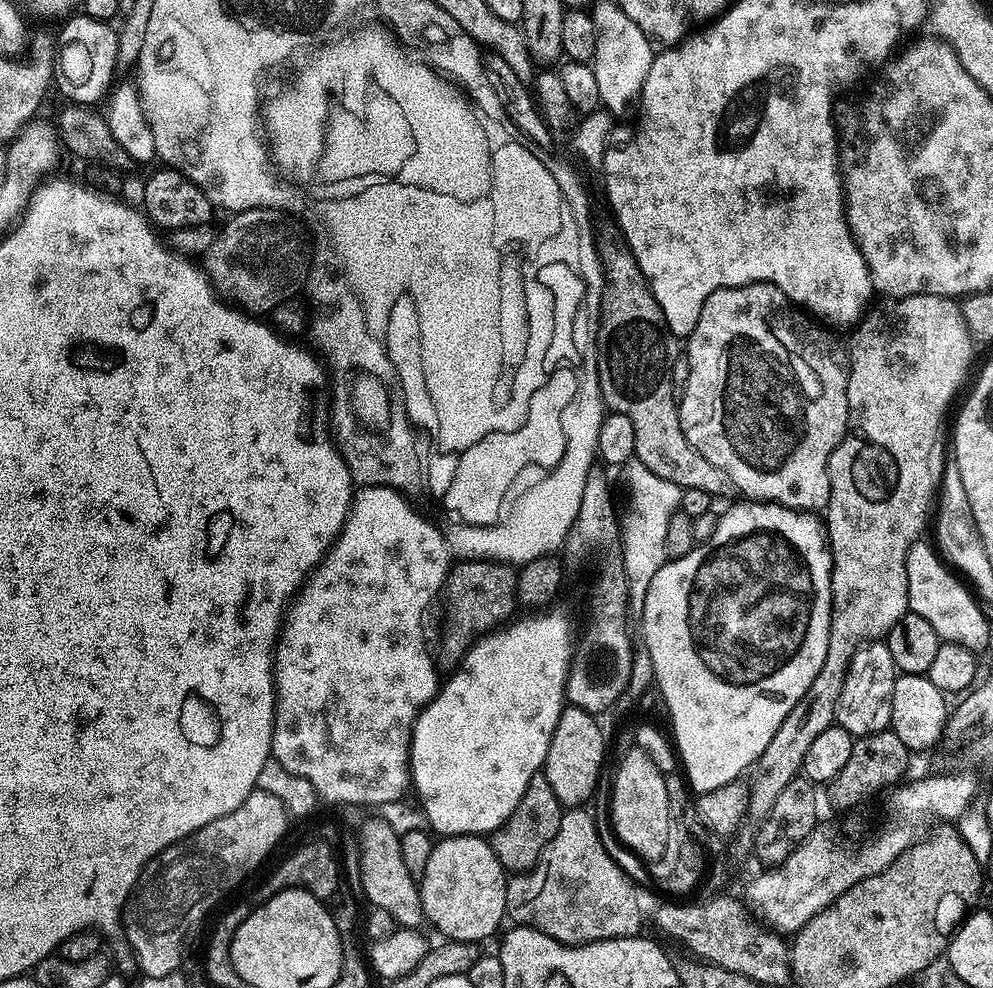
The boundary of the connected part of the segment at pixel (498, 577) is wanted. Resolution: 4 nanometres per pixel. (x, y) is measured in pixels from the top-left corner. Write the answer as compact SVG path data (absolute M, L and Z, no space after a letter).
M468 560L453 565L446 581L448 605L444 608L444 637L440 640L440 652L446 663L459 665L473 640L501 627L513 615L511 612L518 608L516 573L517 569L513 565L499 564L496 560Z

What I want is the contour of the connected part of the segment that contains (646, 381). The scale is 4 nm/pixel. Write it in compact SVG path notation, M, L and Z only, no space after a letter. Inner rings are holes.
M623 243L602 244L601 258L604 266L604 292L601 294L601 310L598 313L600 319L600 329L594 335L594 341L597 344L597 374L600 390L605 405L611 411L618 414L626 414L626 418L630 418L631 424L634 425L634 446L636 447L635 459L640 460L654 474L658 474L658 478L666 478L666 482L674 482L674 486L678 486L681 490L689 488L690 490L704 490L706 494L710 494L714 498L720 498L727 492L730 492L730 485L726 477L722 474L722 470L718 470L718 466L710 466L710 462L706 462L706 458L702 458L702 454L698 454L694 450L694 446L690 446L690 442L686 442L686 434L680 425L680 410L678 407L678 392L672 387L672 371L674 370L674 362L681 355L682 348L678 345L677 337L666 326L662 310L658 306L658 302L654 298L652 288L648 285L648 279L642 274L642 270L638 266L638 262L634 258L634 254Z

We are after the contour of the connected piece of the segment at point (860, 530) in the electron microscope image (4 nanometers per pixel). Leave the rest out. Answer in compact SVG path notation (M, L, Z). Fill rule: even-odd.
M922 294L921 296L901 296L899 298L888 298L877 306L869 307L868 311L864 313L862 319L851 329L852 337L846 343L846 355L848 357L848 433L842 438L842 442L834 450L834 454L830 454L830 462L828 463L828 477L830 478L830 498L828 499L828 507L826 509L826 547L832 551L832 629L828 635L828 645L826 646L826 662L822 666L822 670L818 670L818 674L814 678L814 682L810 682L810 690L806 690L806 694L802 694L802 698L798 698L798 706L794 706L794 710L790 710L790 714L786 714L786 718L782 722L782 726L778 726L778 730L774 733L774 738L770 738L770 746L766 746L766 750L762 750L762 754L756 759L754 767L751 769L750 777L752 782L748 787L748 810L747 815L757 816L763 818L768 815L768 811L774 806L774 802L778 799L778 794L782 794L787 784L795 776L801 775L804 767L804 759L806 758L806 750L810 750L810 746L814 743L814 738L818 738L818 734L822 734L822 730L829 728L834 723L836 718L836 699L842 688L848 663L852 661L852 655L860 647L862 642L876 642L881 638L887 637L888 631L894 626L894 622L898 622L898 618L902 618L910 610L908 607L908 583L906 582L906 554L910 550L910 546L917 543L921 539L920 536L924 532L924 527L929 527L930 513L934 508L934 501L938 496L938 489L940 480L944 477L944 462L946 453L944 453L944 444L940 440L936 440L940 436L940 423L944 420L944 411L948 408L948 403L956 396L956 391L964 384L964 379L968 376L968 367L972 364L972 347L974 341L971 334L968 332L968 327L964 321L963 307L951 296L931 296L930 294Z

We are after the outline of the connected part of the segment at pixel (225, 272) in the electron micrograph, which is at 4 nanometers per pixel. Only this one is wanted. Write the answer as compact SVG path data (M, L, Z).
M251 208L235 213L229 220L232 221L214 238L214 246L204 252L202 267L208 273L212 287L221 297L227 298L249 314L271 314L274 306L293 299L297 295L296 291L305 287L314 263L314 244L310 239L309 229L293 213L277 208Z

